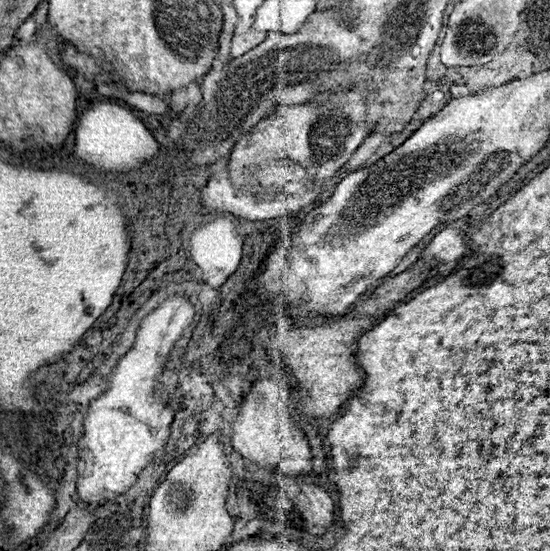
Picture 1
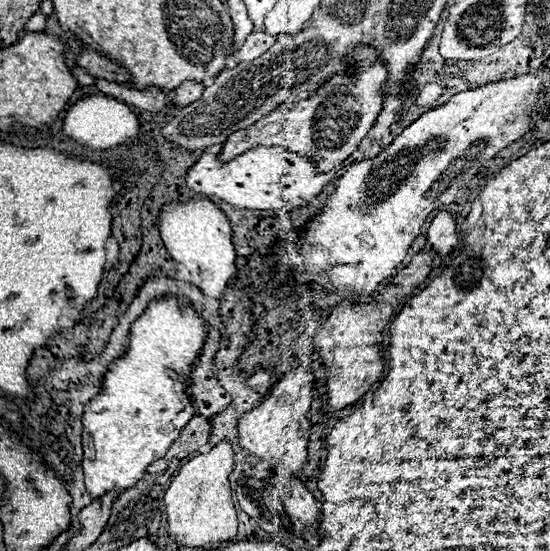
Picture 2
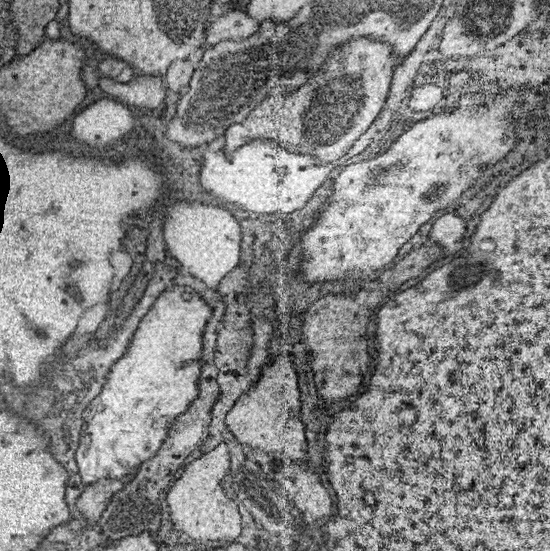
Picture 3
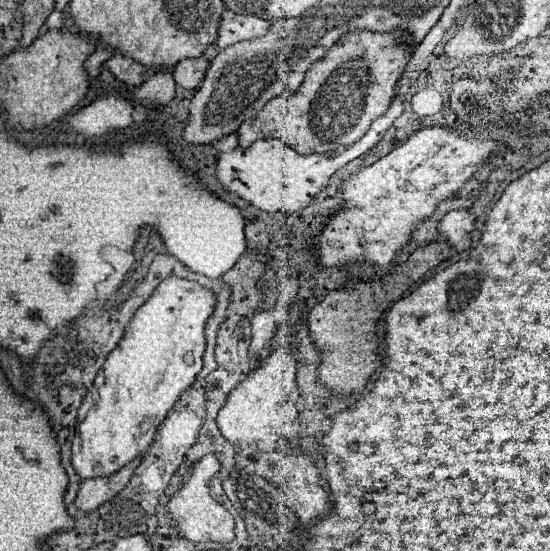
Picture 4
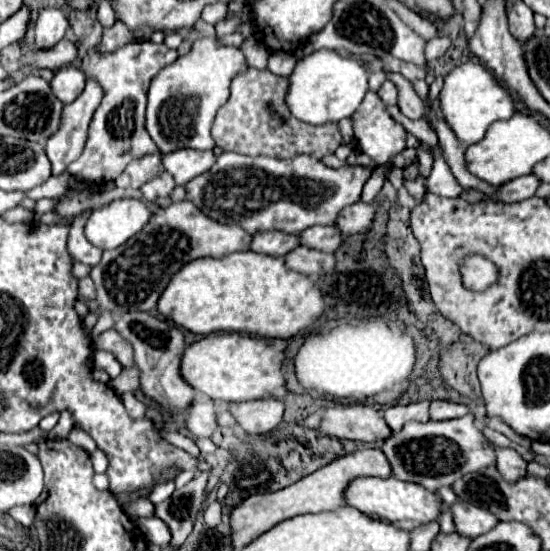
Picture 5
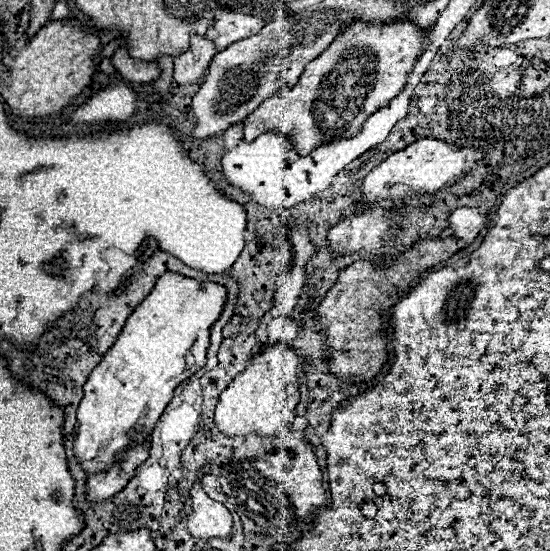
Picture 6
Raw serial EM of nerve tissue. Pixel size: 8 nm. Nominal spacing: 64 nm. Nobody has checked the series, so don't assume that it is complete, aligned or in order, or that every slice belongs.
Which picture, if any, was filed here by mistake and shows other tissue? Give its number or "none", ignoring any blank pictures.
5

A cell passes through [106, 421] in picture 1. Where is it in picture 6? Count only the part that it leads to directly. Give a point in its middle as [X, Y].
[165, 340]

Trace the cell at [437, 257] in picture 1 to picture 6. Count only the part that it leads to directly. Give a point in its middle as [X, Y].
[468, 222]

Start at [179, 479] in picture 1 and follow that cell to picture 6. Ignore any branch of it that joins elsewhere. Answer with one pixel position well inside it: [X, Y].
[209, 519]

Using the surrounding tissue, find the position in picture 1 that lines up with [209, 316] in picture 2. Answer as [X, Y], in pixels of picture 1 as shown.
[204, 302]

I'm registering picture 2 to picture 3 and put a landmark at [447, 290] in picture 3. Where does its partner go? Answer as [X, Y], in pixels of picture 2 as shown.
[452, 298]

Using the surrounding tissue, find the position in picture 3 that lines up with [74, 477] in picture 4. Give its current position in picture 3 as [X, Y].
[81, 476]

